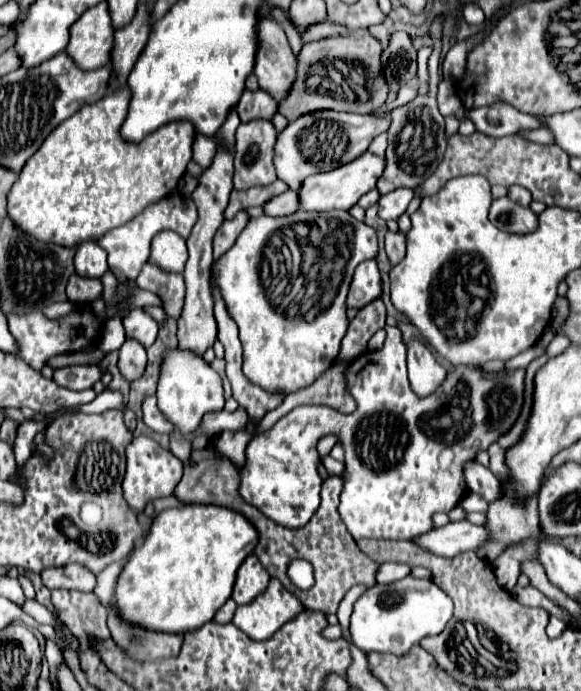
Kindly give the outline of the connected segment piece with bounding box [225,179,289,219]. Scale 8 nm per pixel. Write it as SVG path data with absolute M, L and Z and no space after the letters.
M277 179L271 185L259 185L259 187L249 187L245 191L233 191L229 207L225 209L225 219L233 219L237 211L241 211L241 207L255 207L255 205L263 205L267 199L271 199L273 195L279 195L283 191L287 191L289 185L283 183L281 179Z

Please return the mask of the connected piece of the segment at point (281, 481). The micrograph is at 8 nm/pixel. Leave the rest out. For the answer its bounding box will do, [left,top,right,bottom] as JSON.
[239,327,525,539]

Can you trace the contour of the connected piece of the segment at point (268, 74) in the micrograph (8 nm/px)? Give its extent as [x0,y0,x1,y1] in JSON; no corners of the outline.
[255,17,295,101]

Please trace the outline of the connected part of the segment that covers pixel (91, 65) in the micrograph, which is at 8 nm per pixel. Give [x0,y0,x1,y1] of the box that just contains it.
[65,3,113,71]

